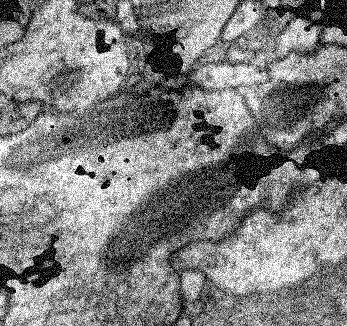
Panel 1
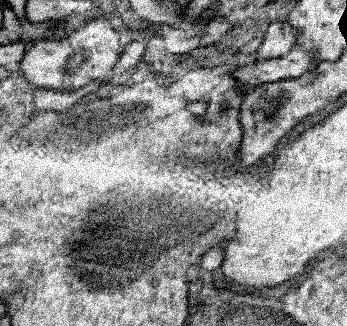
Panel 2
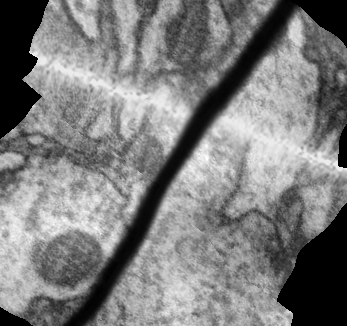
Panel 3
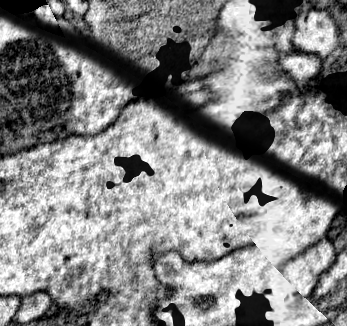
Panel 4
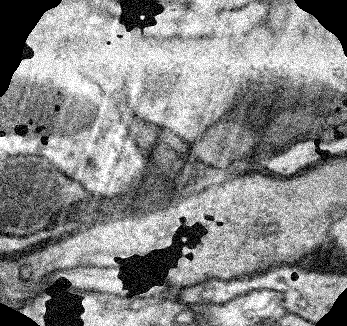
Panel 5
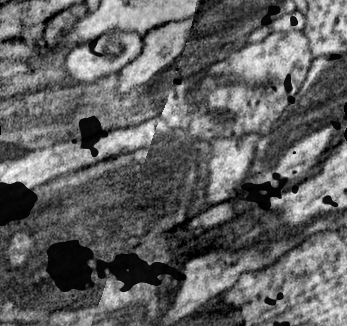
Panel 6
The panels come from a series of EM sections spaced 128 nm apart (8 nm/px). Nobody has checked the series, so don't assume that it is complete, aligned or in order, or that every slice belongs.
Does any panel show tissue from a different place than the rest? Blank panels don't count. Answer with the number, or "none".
5

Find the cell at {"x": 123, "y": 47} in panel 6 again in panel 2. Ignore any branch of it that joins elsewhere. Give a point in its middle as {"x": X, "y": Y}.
{"x": 90, "y": 54}

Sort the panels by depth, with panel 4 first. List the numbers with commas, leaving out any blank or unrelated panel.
4, 3, 1, 2, 6

